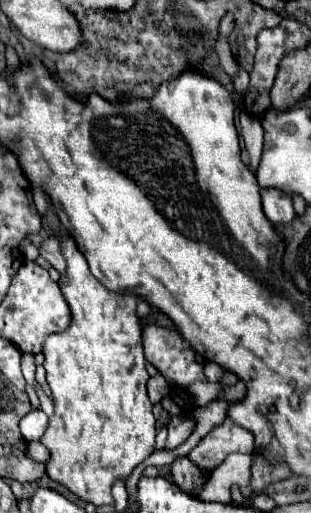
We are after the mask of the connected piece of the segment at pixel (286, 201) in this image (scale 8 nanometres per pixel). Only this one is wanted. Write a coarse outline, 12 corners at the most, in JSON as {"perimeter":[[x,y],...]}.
{"perimeter":[[261,190],[263,212],[273,226],[295,218],[293,198]]}

